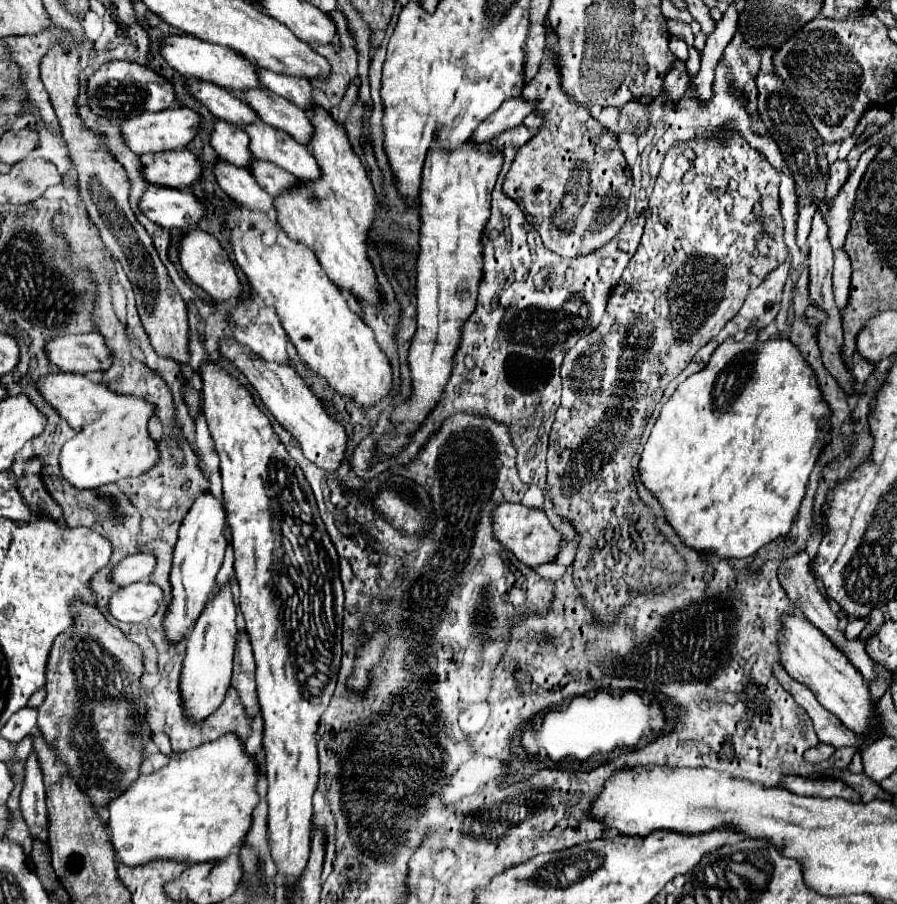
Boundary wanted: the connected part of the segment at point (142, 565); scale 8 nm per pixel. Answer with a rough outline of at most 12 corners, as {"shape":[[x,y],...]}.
{"shape":[[149,552],[123,558],[113,582],[129,586],[153,574],[157,558]]}

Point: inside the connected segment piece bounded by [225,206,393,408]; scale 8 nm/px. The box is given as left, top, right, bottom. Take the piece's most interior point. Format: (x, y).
(334, 342)

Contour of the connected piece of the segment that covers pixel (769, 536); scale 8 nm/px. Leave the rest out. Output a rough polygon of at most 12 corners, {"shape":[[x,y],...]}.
{"shape":[[787,336],[725,340],[641,454],[691,548],[789,534],[831,442]]}

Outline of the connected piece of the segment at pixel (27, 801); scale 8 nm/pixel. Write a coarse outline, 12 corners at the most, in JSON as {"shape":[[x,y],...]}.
{"shape":[[33,750],[19,806],[31,836],[47,838],[47,796]]}

